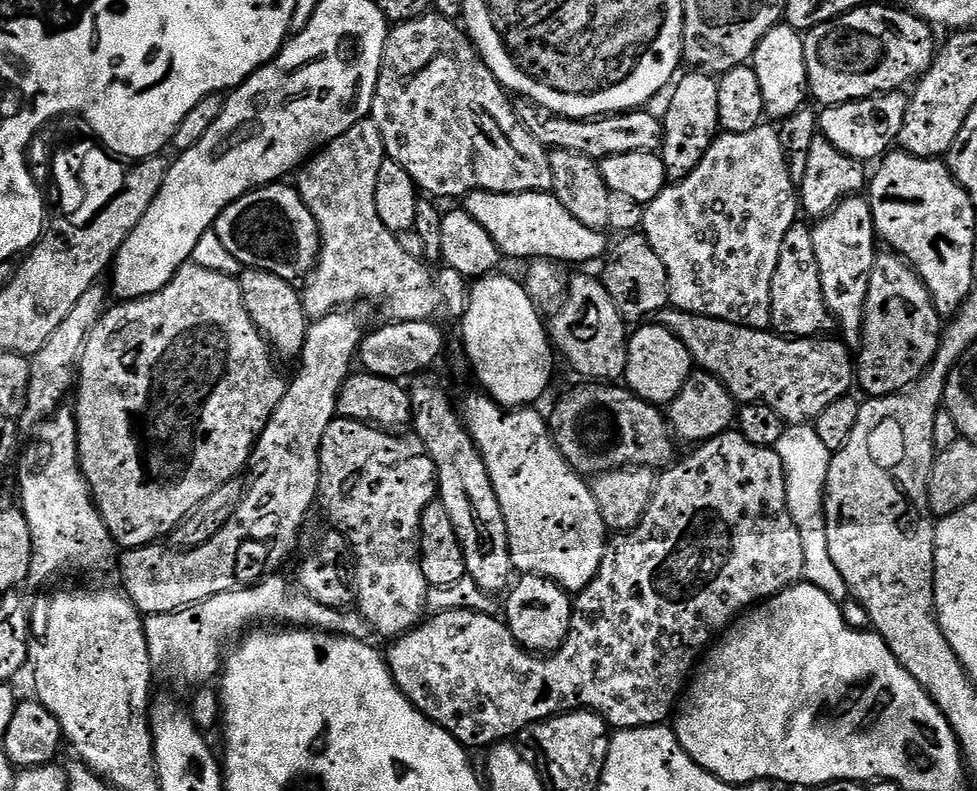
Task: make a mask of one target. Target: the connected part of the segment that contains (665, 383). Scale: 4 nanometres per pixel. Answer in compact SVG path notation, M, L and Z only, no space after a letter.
M655 322L645 323L633 332L636 333L633 336L631 333L628 340L628 368L623 379L633 394L648 404L667 406L694 371L692 356L668 328L662 328Z

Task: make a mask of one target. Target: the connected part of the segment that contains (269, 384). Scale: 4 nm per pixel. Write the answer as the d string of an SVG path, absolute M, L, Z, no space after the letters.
M189 262L180 267L174 274L174 278L165 288L158 290L149 296L143 296L141 300L129 300L120 302L109 307L103 318L94 326L94 330L88 336L88 341L84 347L84 352L80 356L80 366L78 369L78 383L74 388L74 400L76 396L76 404L74 403L74 411L76 414L76 425L78 426L78 450L80 451L80 469L84 472L86 482L92 491L92 497L96 499L96 509L100 512L100 517L106 522L108 533L112 535L113 540L121 549L144 548L147 544L157 543L161 538L167 537L190 513L195 511L196 507L202 502L206 502L206 498L210 498L210 494L214 494L214 490L218 490L218 486L228 484L230 481L237 479L241 475L240 471L245 471L246 465L251 461L253 451L256 447L257 440L260 439L260 431L263 430L266 421L272 417L272 411L278 406L278 402L282 402L282 398L286 394L289 381L284 380L284 376L278 369L272 368L273 353L270 351L270 345L267 340L261 336L258 329L254 326L254 322L250 318L250 314L246 310L246 306L242 302L242 290L240 289L239 279L227 276L224 272L215 272L212 268L207 268L204 264L196 264L197 262Z

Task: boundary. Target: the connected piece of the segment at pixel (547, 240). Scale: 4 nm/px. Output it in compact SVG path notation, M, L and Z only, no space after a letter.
M551 191L544 192L470 192L463 197L462 207L465 212L490 234L490 238L498 246L501 257L513 256L516 260L531 262L533 260L555 260L561 265L588 264L591 260L599 261L609 251L610 240L604 237L605 233L598 228L582 226L566 206Z

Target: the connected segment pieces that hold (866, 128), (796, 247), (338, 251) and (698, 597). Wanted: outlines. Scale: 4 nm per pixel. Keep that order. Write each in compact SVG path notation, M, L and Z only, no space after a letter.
M900 92L881 94L870 100L853 100L851 104L833 104L819 113L820 132L842 154L855 160L876 162L897 143L907 109L908 96Z
M803 222L792 224L786 230L786 238L780 243L778 266L772 275L772 323L771 331L777 336L789 338L816 338L833 327L832 315L822 294L822 282L818 274L818 262L812 249L812 228Z
M370 118L367 120L359 120L354 126L350 126L350 130L346 130L346 134L342 134L338 138L334 138L330 143L325 144L319 152L315 153L299 169L300 184L298 183L298 191L302 199L306 202L306 206L310 210L310 214L318 222L320 227L320 259L316 262L316 269L312 271L312 275L306 281L306 287L303 289L304 309L309 318L319 318L329 316L331 312L347 309L349 306L356 306L359 300L373 300L374 303L380 304L380 308L385 312L389 321L398 320L431 320L435 321L436 316L456 316L459 317L462 312L462 292L460 296L460 284L462 278L454 271L453 268L441 267L441 272L437 276L432 276L432 272L424 260L415 260L410 258L410 254L406 254L406 250L402 250L399 235L390 230L386 230L386 226L382 226L382 218L378 218L378 206L374 202L374 190L378 187L378 170L382 170L382 162L386 158L384 143L382 142L382 134L378 134L378 126Z
M729 430L712 440L705 440L703 444L689 452L692 453L681 464L673 463L659 473L652 501L646 514L641 518L640 525L630 529L629 532L613 535L609 539L598 574L590 582L590 586L586 586L583 592L575 597L568 637L559 650L551 654L533 654L516 641L503 619L495 620L497 618L495 615L475 612L469 608L445 608L432 614L432 617L429 615L415 628L395 637L389 643L392 645L389 646L388 652L386 651L386 659L400 693L424 716L429 716L435 724L445 728L454 739L469 750L475 748L487 750L493 744L511 741L519 737L530 725L537 724L540 720L550 720L553 716L563 716L565 712L581 710L599 712L616 730L663 725L667 721L664 719L668 715L669 717L673 715L698 661L709 645L731 625L733 619L739 617L745 610L751 609L757 602L763 602L769 596L777 596L792 584L801 583L804 575L802 534L798 534L798 526L794 526L794 518L790 518L786 500L786 470L775 448L754 446L754 442L746 442L746 438L742 438L738 430Z

